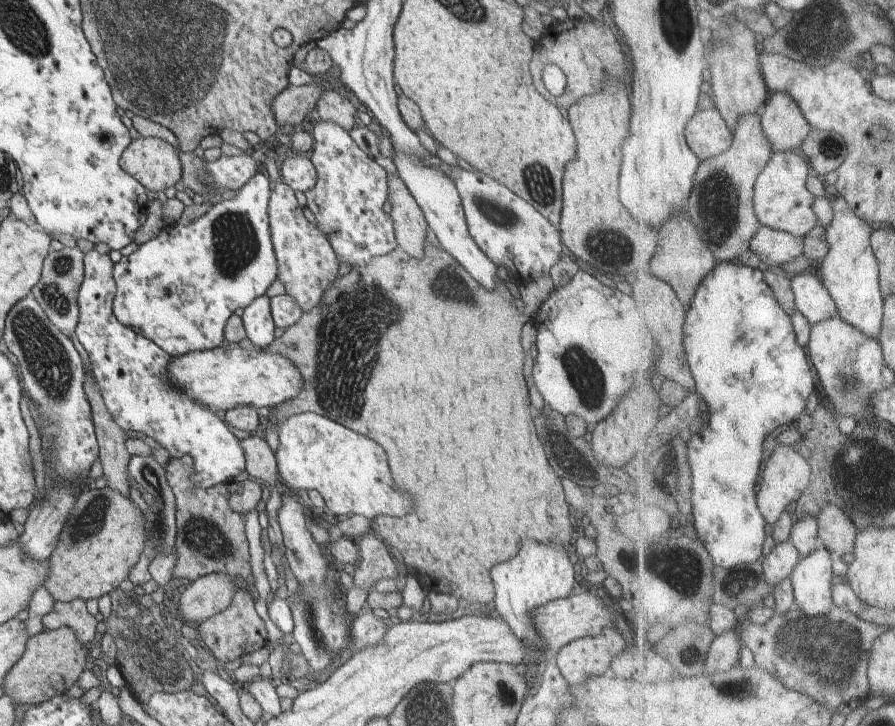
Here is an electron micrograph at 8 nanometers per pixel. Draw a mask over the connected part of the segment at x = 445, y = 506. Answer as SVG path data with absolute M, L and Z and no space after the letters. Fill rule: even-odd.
M428 240L425 242L425 253L419 259L398 246L387 255L374 257L370 264L356 265L349 272L340 274L341 277L325 289L318 306L303 313L296 324L290 325L282 336L275 338L266 348L257 348L248 337L240 340L238 345L246 350L278 353L291 360L301 372L303 385L297 396L270 408L269 420L277 425L277 432L288 417L310 411L384 444L395 484L414 494L416 506L412 514L394 518L394 522L390 517L376 517L373 533L400 552L408 570L419 579L426 591L452 594L461 604L479 610L495 595L488 574L494 564L514 558L522 542L528 539L544 544L558 542L570 548L572 524L568 519L570 508L565 499L562 479L550 468L544 448L538 442L530 414L528 388L522 376L524 352L521 334L529 318L518 311L504 281L498 278L496 286L490 290L476 282L466 270L462 271L462 278L468 286L468 302L456 302L456 298L434 292L432 296L422 296L418 290L418 280L428 278L432 284L442 270L448 270L454 264L458 262L442 245L434 246ZM416 300L418 304L428 302L432 306L422 312L418 310L416 314ZM382 332L386 332L386 336L380 340L380 356L370 356L372 346ZM474 336L480 336L484 342L474 340ZM488 352L490 356L498 356L498 366L492 370L492 382L482 384L486 394L470 394L470 378L478 382L478 368L472 374L462 374L464 378L450 378L450 374L442 374L442 360L438 360L442 356L488 356ZM460 546L468 556L466 560L456 552Z

